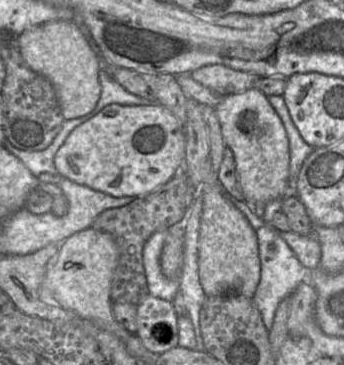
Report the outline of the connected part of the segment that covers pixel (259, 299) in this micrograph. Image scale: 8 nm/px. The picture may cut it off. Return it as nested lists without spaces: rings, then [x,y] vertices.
[[[283,199],[271,200],[266,204],[266,209],[262,216],[265,225],[256,230],[261,276],[252,300],[261,314],[266,329],[269,331],[272,328],[279,304],[285,298],[289,298],[298,285],[303,282],[309,282],[309,272],[311,271],[300,263],[288,244],[280,237],[279,232],[271,227],[274,214],[281,211]]]

